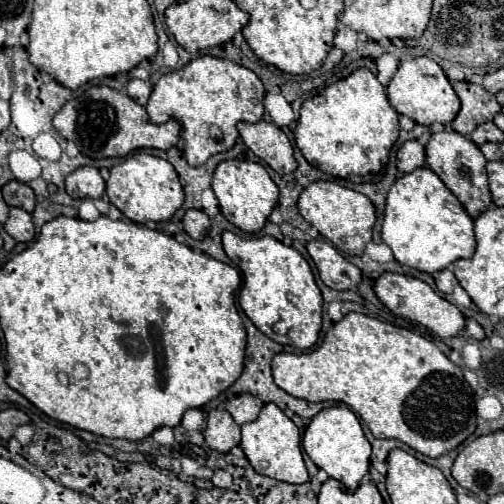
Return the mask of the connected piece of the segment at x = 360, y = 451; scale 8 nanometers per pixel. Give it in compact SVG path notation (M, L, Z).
M327 407L317 413L303 435L303 449L311 457L311 461L323 469L329 477L341 481L349 491L357 489L363 475L369 471L371 445L363 433L363 427L357 415L349 407Z

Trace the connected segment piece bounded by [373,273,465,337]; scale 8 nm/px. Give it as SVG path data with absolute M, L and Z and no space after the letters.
M383 273L381 277L375 279L375 287L373 287L377 299L395 315L401 315L405 319L417 321L423 327L427 327L429 331L433 331L435 335L441 337L453 337L459 335L465 327L465 317L463 313L449 303L447 299L439 297L425 281L409 277L409 275L399 275L399 273Z

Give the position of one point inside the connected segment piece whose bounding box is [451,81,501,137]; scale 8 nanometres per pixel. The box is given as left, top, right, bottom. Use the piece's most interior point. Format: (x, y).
(477, 106)

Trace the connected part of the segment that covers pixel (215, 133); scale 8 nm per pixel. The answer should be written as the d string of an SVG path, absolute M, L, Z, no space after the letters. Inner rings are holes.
M203 55L193 59L191 63L187 63L183 69L173 71L163 75L155 87L153 93L149 97L147 103L147 113L149 113L149 121L151 123L165 123L169 119L177 119L181 123L181 135L183 135L183 153L185 159L191 167L203 165L211 155L227 151L235 145L235 139L239 137L237 133L237 123L239 121L249 121L249 123L257 123L263 115L263 97L265 97L265 89L261 79L247 67L237 65L229 59L219 59L219 57L211 57L211 55Z

